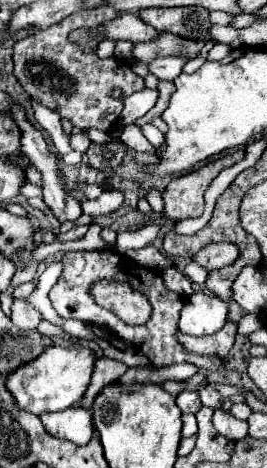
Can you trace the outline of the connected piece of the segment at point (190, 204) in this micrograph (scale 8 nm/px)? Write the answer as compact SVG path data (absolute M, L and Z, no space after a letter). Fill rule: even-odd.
M236 150L232 154L226 154L200 170L194 170L190 174L184 174L180 178L174 178L162 198L164 198L164 216L170 220L182 220L182 218L194 218L200 216L204 210L204 192L212 184L212 180L228 166L240 162L246 156L244 150Z

